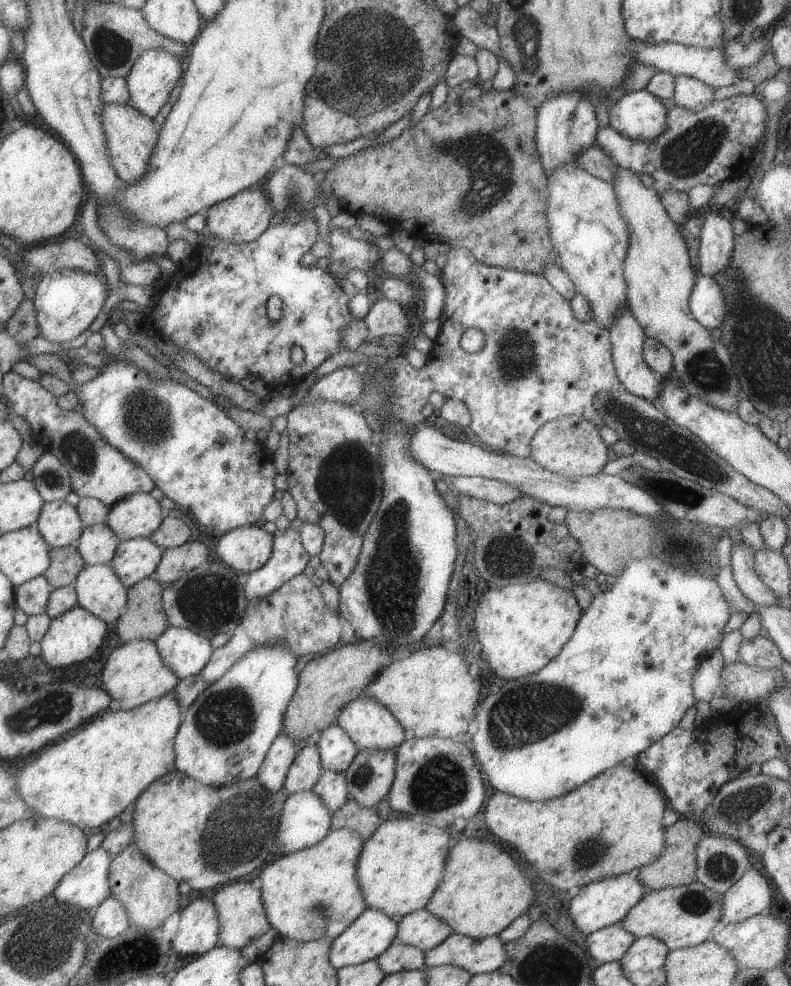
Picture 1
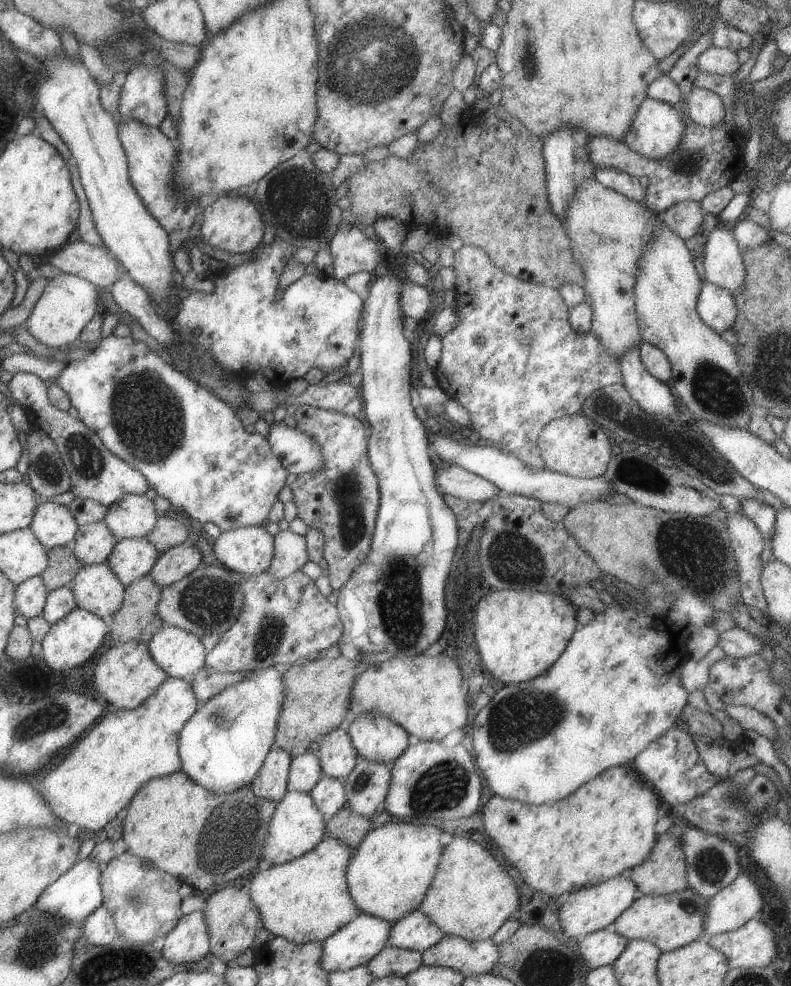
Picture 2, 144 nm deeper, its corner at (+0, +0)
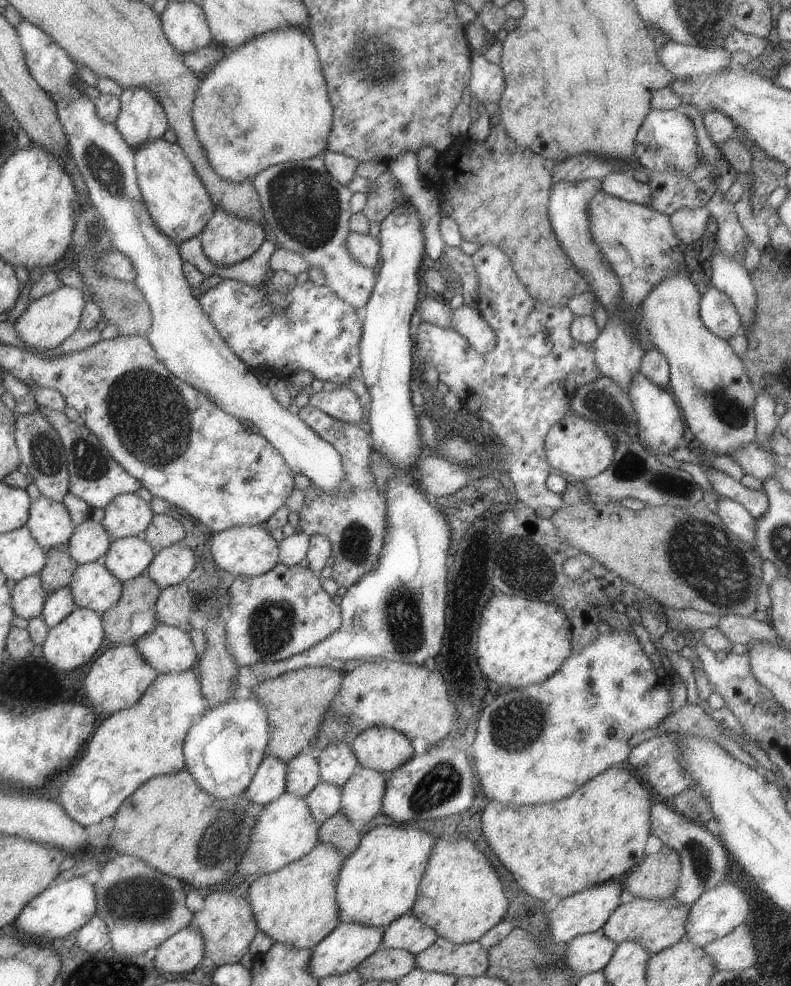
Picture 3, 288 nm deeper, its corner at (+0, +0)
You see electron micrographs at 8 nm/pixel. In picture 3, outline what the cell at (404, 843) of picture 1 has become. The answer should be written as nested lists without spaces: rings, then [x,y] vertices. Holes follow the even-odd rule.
[[[377,826],[363,834],[357,850],[345,858],[337,878],[339,918],[345,924],[387,928],[391,922],[411,912],[419,896],[419,882],[425,874],[435,832],[403,826]]]

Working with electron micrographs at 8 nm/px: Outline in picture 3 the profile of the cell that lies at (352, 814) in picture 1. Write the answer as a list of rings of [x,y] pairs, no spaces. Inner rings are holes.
[[[335,814],[331,818],[327,818],[321,826],[319,826],[319,842],[321,844],[331,844],[333,848],[337,848],[345,858],[349,858],[359,842],[361,842],[361,834],[359,828],[353,826],[347,816],[343,814]]]

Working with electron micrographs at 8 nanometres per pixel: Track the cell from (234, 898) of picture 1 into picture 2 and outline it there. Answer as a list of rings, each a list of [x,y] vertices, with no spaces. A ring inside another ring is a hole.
[[[223,888],[219,892],[213,892],[207,898],[203,914],[205,914],[207,928],[209,928],[211,954],[215,956],[215,960],[219,958],[227,966],[233,964],[235,958],[241,956],[247,948],[253,950],[253,940],[259,934],[259,930],[265,926],[251,896],[245,890],[237,890],[237,888]]]

